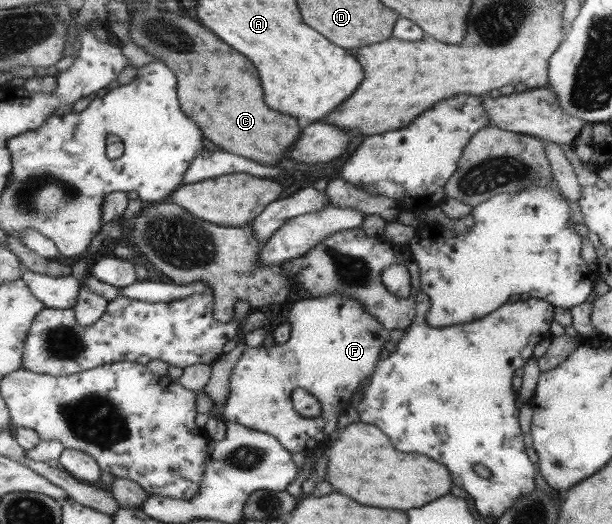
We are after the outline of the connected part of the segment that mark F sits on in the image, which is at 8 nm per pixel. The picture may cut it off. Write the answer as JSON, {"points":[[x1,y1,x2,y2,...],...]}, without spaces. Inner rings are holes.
{"points":[[341,295,298,299,291,305,288,321,291,329,287,342,275,345,265,353,257,353,257,349,253,347,247,347,243,351,231,372,230,391,220,420,225,424,237,423,255,431,274,435,291,455,295,455,305,450,309,453,316,452,320,447,327,446,329,436,337,429,339,416,350,404,351,395,364,385,363,381,367,377,371,377,379,357,385,354,381,353,385,343,390,340,388,330,375,321,375,317,371,317,361,303],[297,388,308,391,319,400,319,417,301,417,299,413,295,413,291,394]]}

